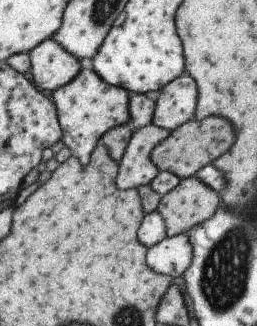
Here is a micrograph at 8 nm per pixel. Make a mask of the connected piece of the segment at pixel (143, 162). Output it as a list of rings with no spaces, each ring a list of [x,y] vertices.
[[[152,122],[144,127],[133,129],[125,152],[118,162],[117,188],[137,188],[149,185],[160,171],[153,164],[150,154],[162,140],[171,134]]]

